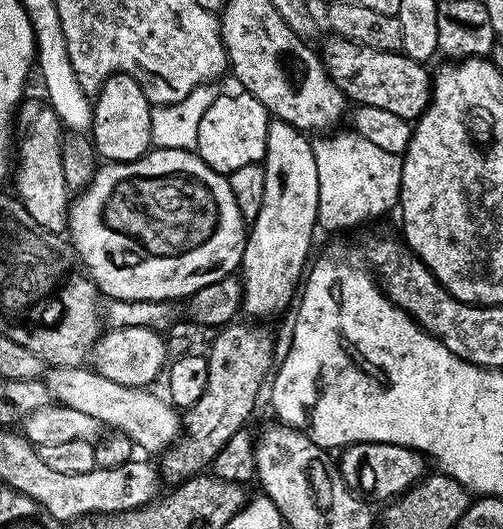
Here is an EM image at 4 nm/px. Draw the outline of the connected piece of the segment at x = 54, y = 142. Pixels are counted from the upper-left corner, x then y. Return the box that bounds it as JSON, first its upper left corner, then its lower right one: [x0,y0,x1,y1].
[18,107,70,233]

